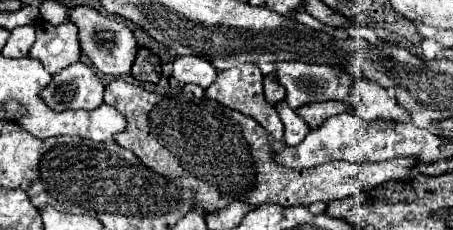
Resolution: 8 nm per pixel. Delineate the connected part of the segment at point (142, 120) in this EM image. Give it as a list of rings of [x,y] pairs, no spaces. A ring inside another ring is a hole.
[[[112,80],[104,90],[104,104],[114,106],[126,116],[126,130],[116,134],[116,142],[122,148],[132,150],[150,170],[176,180],[182,188],[196,190],[196,204],[204,208],[204,212],[214,212],[228,206],[234,200],[242,200],[250,206],[260,204],[280,204],[280,206],[308,206],[312,202],[332,202],[340,198],[348,198],[358,190],[372,190],[388,180],[410,180],[414,158],[396,158],[388,162],[349,164],[348,162],[328,162],[308,170],[292,170],[280,166],[272,160],[276,144],[270,144],[266,130],[254,120],[236,110],[230,110],[208,98],[190,98],[190,94],[182,92],[178,96],[164,96],[148,92],[140,86],[128,84],[124,80]]]

